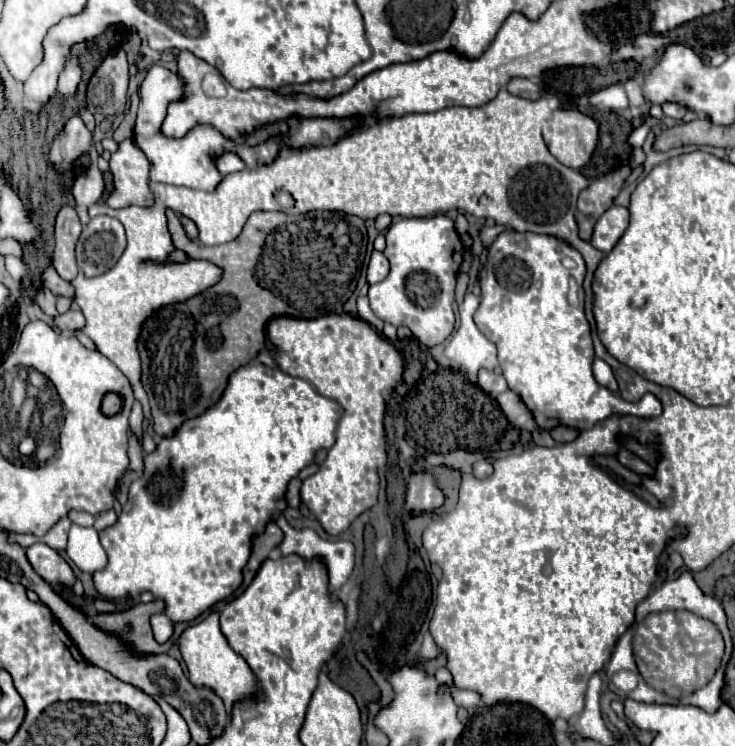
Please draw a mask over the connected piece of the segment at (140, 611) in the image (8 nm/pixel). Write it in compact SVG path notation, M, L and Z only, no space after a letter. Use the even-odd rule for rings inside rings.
M153 600L149 604L137 604L125 612L115 614L97 614L93 616L93 624L107 632L117 632L123 640L131 642L137 652L149 652L149 654L161 654L171 648L171 640L165 644L159 644L151 630L151 616L165 612L163 600Z

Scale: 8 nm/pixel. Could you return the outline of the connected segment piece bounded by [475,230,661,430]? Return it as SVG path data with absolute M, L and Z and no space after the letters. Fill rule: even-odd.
M505 230L497 236L497 240L489 246L489 256L485 266L479 272L481 282L481 304L475 312L475 324L479 330L495 342L499 352L501 372L507 380L509 390L521 396L525 406L531 410L537 426L541 430L551 430L555 426L569 426L577 430L589 430L597 422L609 416L637 416L637 418L653 418L661 414L661 402L655 394L645 394L639 402L627 402L623 398L615 398L607 388L599 386L593 378L591 364L593 364L593 342L589 322L585 318L585 292L583 292L583 278L585 278L585 262L583 256L565 240L547 234L533 234L533 232L515 232ZM563 258L571 258L573 266L565 266ZM569 284L581 284L579 288L579 302L569 302Z

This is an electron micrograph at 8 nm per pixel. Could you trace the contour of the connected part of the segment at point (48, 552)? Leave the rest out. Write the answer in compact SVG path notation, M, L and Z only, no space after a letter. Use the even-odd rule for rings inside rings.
M41 542L33 544L33 546L27 548L27 558L29 558L31 566L35 568L35 572L43 580L47 580L49 584L59 582L59 584L65 584L65 586L73 586L75 574L71 570L71 566L51 546L41 544Z

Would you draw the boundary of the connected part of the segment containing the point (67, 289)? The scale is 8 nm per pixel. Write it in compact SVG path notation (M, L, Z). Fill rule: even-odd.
M53 266L43 268L41 280L43 280L43 286L49 288L53 294L57 294L57 296L73 296L71 284L65 282L65 280L61 280L61 276L57 274L57 270Z

